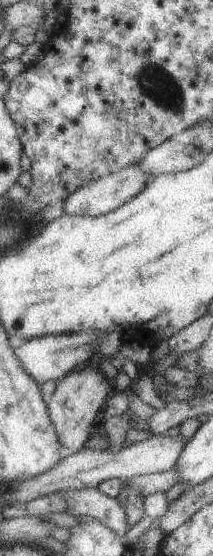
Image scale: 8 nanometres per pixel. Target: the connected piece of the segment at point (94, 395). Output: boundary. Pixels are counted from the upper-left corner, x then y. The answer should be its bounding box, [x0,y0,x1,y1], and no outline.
[46,367,110,454]

